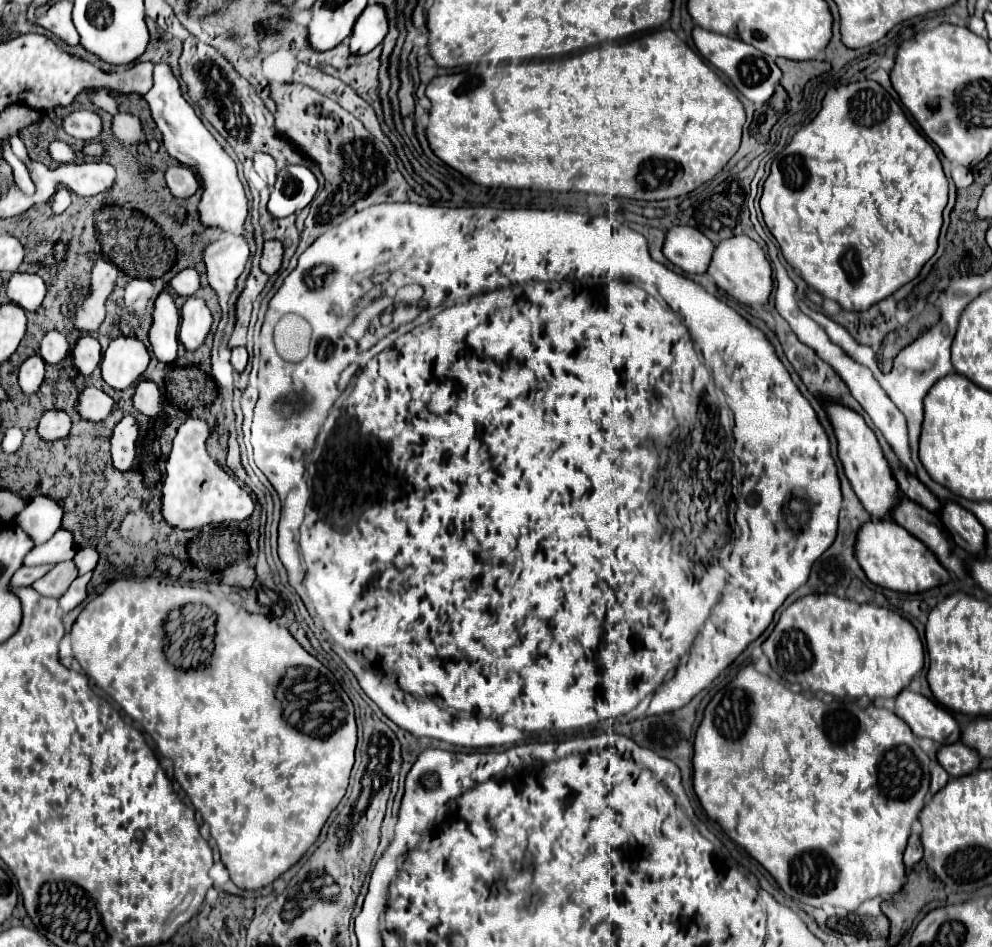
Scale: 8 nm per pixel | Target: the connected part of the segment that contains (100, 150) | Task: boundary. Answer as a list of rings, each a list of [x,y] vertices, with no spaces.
[[[88,142],[82,148],[84,156],[92,156],[92,158],[102,158],[106,154],[106,146],[102,142]]]

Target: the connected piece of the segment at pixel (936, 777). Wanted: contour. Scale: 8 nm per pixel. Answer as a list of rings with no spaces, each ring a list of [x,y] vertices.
[[[936,766],[930,774],[930,794],[936,794],[946,782],[948,782],[948,774],[942,770],[942,766]]]

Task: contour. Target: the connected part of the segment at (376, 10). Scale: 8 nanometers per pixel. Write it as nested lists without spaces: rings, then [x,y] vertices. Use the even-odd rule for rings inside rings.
[[[378,4],[366,6],[366,10],[360,14],[360,18],[354,24],[350,36],[350,52],[356,56],[368,54],[384,40],[386,32],[388,32],[388,22],[384,8]]]

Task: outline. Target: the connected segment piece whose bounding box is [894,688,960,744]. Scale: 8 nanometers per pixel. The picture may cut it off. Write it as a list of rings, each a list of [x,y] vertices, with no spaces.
[[[904,688],[896,696],[894,714],[902,718],[918,738],[930,738],[936,744],[954,744],[960,738],[956,720],[926,696]]]

